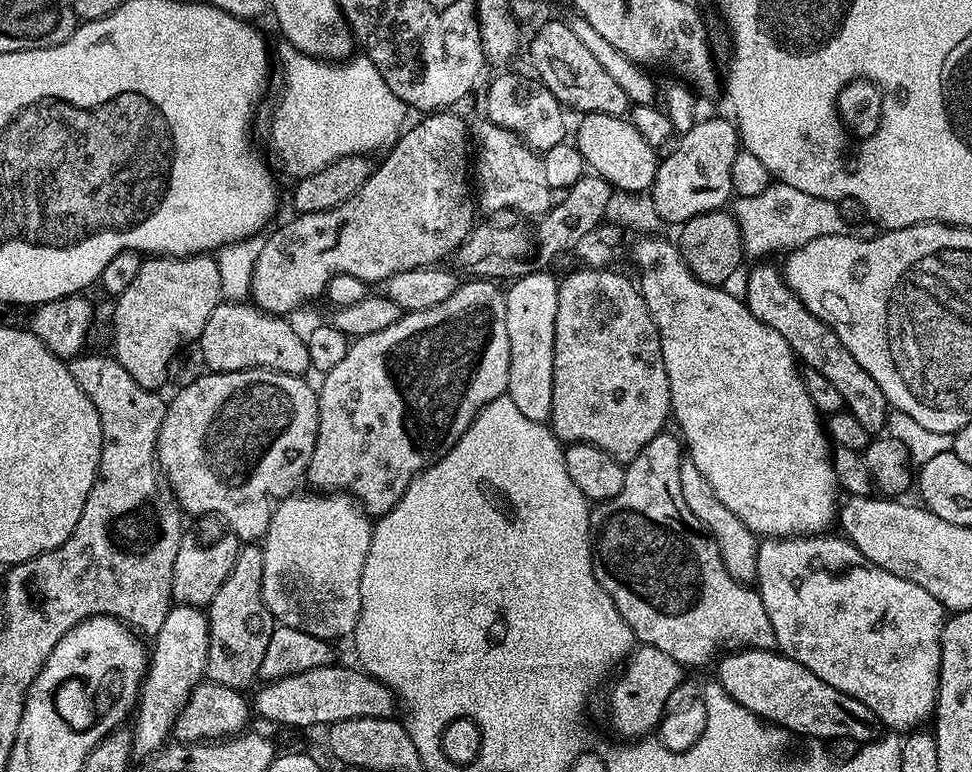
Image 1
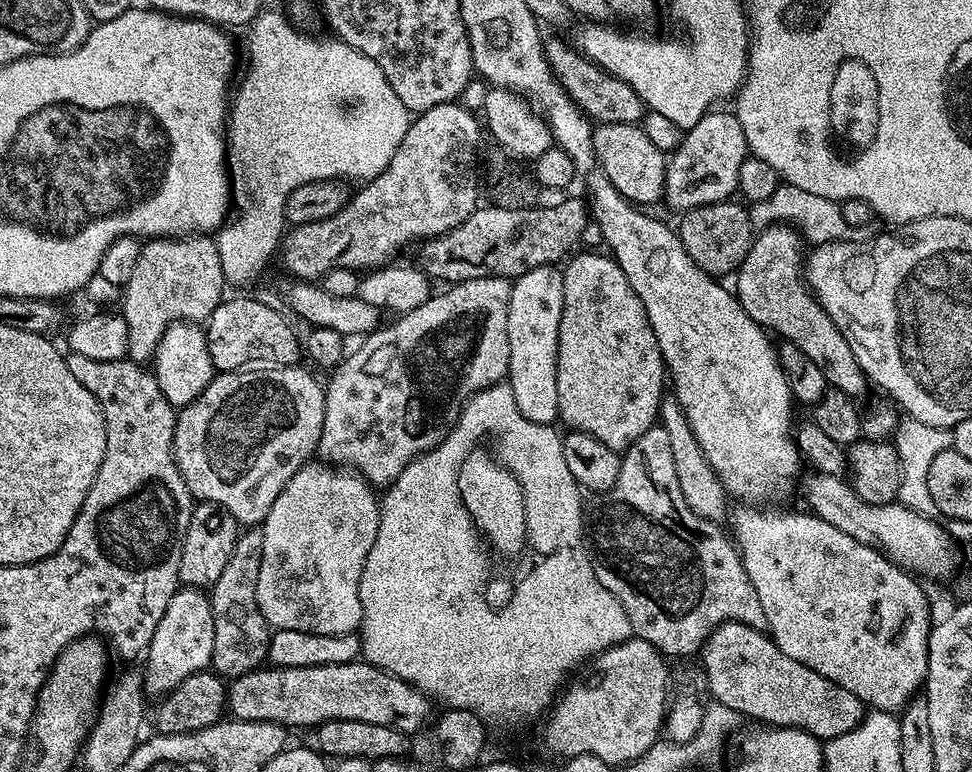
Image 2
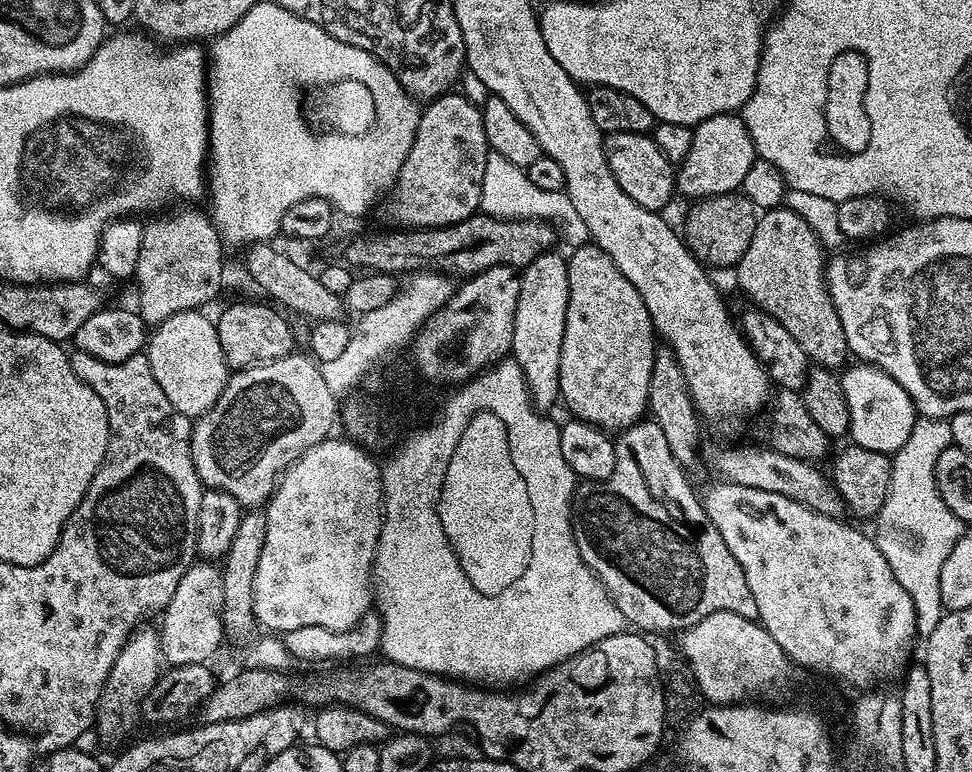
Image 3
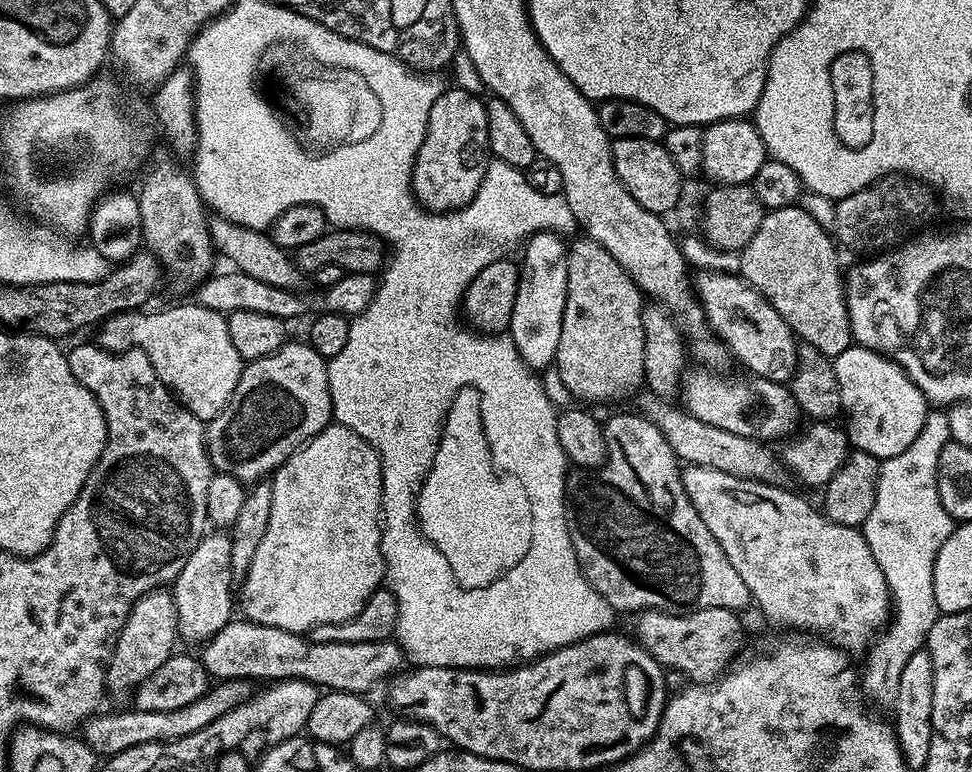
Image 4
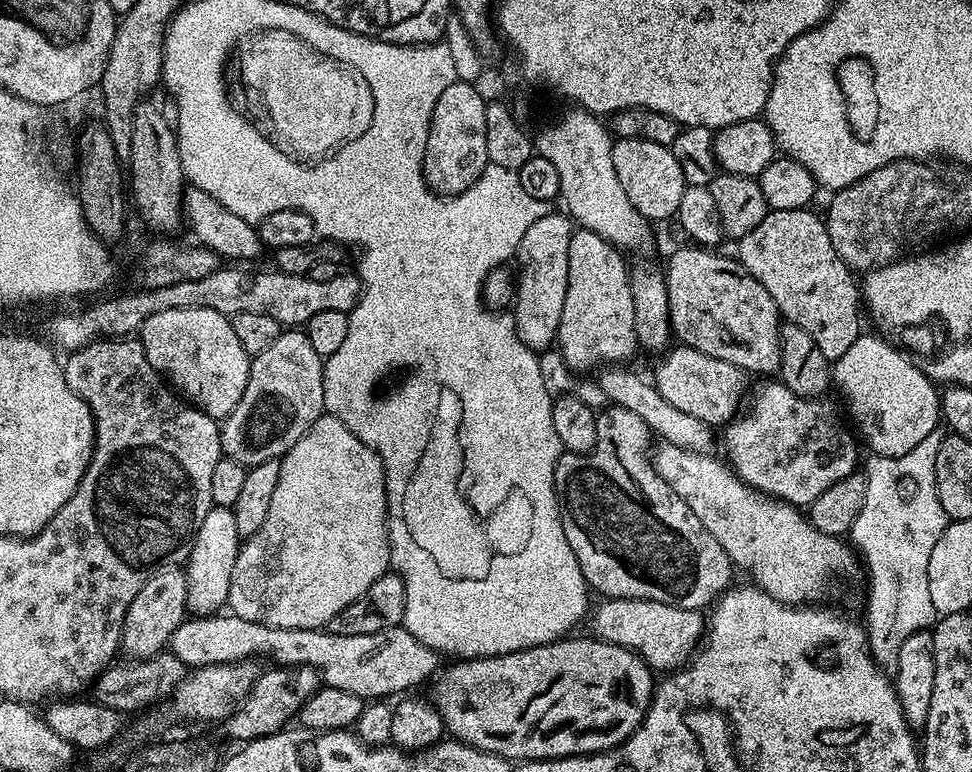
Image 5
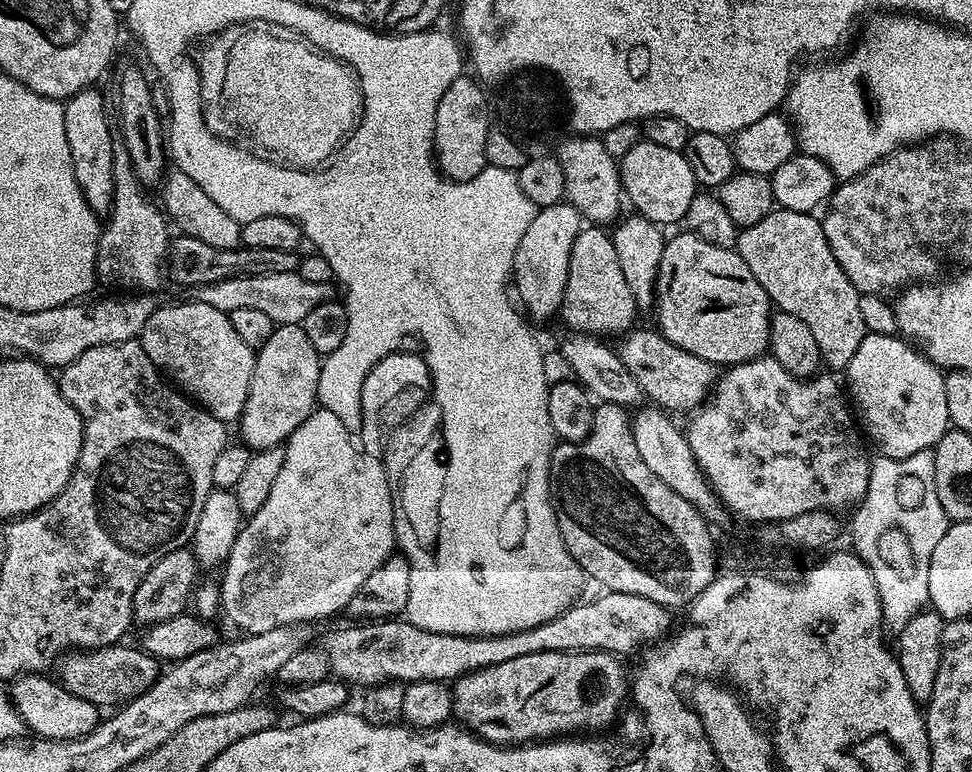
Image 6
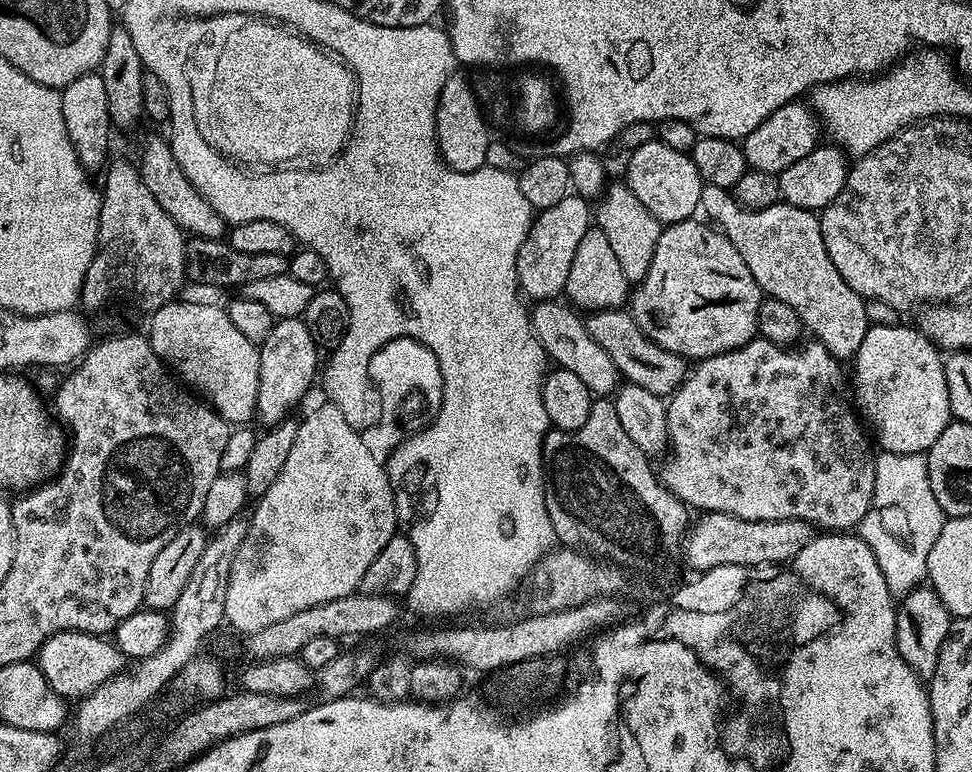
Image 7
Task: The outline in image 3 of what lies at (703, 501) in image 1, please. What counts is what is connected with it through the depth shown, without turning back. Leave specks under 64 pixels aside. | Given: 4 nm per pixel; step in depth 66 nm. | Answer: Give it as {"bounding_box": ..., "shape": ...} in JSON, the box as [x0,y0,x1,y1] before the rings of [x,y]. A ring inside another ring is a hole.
{"bounding_box":[648,346,702,470],"shape":[[[667,346],[657,347],[654,358],[654,370],[650,370],[650,394],[648,395],[648,412],[651,419],[662,426],[662,434],[666,434],[666,442],[670,446],[670,454],[680,463],[681,468],[691,470],[701,463],[702,439],[700,440],[701,417],[692,405],[692,395],[688,393],[686,378],[682,374],[682,366],[678,366],[678,358]]]}

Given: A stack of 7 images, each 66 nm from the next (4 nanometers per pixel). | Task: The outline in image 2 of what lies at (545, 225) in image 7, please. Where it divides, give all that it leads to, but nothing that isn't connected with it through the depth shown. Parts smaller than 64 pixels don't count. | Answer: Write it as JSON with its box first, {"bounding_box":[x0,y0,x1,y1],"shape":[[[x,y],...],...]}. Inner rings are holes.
{"bounding_box":[506,264,562,423],"shape":[[[547,264],[515,277],[508,303],[510,362],[506,383],[514,394],[518,414],[526,422],[557,423],[558,410],[558,326],[562,322],[562,278],[559,267]]]}

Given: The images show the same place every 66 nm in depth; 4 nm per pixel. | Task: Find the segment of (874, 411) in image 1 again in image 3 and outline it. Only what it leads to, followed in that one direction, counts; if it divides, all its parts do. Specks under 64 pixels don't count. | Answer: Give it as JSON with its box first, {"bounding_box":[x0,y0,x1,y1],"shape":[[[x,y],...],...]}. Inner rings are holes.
{"bounding_box":[734,208,849,370],"shape":[[[770,208],[757,219],[754,238],[750,238],[750,246],[746,246],[734,275],[741,290],[752,299],[749,301],[782,322],[815,367],[840,370],[849,363],[846,334],[828,293],[826,249],[794,209]]]}

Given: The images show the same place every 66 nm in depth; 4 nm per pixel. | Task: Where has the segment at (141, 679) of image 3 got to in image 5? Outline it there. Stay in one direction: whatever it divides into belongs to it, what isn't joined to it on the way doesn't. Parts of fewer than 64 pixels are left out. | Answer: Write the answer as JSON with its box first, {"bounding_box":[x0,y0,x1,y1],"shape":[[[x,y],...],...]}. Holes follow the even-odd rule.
{"bounding_box":[120,566,188,661],"shape":[[[164,566],[152,573],[152,576],[134,594],[134,602],[130,602],[130,610],[126,610],[124,629],[120,631],[120,648],[133,661],[148,660],[169,647],[174,630],[184,623],[188,612],[188,577],[179,567]]]}

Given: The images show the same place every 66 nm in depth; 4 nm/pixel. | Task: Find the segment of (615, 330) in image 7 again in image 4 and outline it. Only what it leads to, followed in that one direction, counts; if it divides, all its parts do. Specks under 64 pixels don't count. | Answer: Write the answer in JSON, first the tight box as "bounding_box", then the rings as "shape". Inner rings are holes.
{"bounding_box":[682,366,802,442],"shape":[[[692,366],[685,371],[682,381],[682,406],[694,418],[710,426],[718,426],[718,430],[730,430],[730,434],[749,436],[751,440],[761,442],[780,439],[783,441],[797,435],[801,427],[802,413],[788,384],[759,378],[719,380],[716,376],[719,375],[703,366]]]}

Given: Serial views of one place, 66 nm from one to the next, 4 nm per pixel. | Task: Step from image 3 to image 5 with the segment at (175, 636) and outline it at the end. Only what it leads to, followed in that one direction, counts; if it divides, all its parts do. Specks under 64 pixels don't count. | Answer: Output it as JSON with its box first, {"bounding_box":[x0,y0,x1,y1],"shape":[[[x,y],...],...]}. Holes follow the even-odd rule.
{"bounding_box":[186,506,242,614],"shape":[[[213,506],[206,518],[202,518],[202,526],[198,526],[198,534],[193,538],[192,547],[188,550],[186,575],[189,613],[216,614],[227,605],[230,574],[234,574],[234,562],[240,553],[241,543],[242,537],[238,534],[238,526],[234,522],[231,508]]]}

